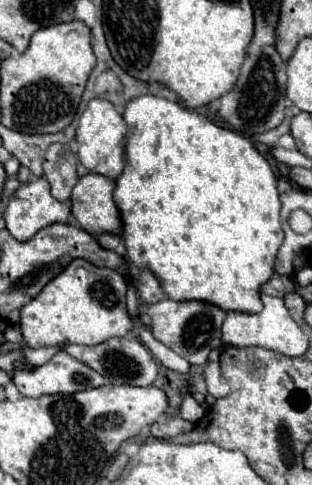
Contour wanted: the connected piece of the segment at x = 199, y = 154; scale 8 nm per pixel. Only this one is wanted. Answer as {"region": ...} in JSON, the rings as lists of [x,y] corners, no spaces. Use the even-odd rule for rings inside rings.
{"region":[[[139,96],[127,104],[123,118],[125,118],[129,130],[127,130],[127,138],[125,138],[125,168],[117,180],[115,204],[121,214],[121,224],[123,224],[121,236],[125,240],[127,260],[133,266],[137,266],[139,270],[145,270],[145,268],[151,270],[159,278],[165,294],[175,302],[199,300],[199,302],[209,302],[213,306],[219,306],[225,312],[259,314],[259,310],[263,310],[259,290],[273,276],[275,256],[283,242],[283,230],[281,230],[281,220],[279,220],[281,202],[277,196],[277,178],[273,176],[273,170],[267,164],[267,160],[253,148],[253,144],[247,138],[235,134],[233,130],[215,126],[207,118],[199,116],[196,111],[183,107],[181,104],[175,104],[175,101],[163,100],[157,96]]]}

